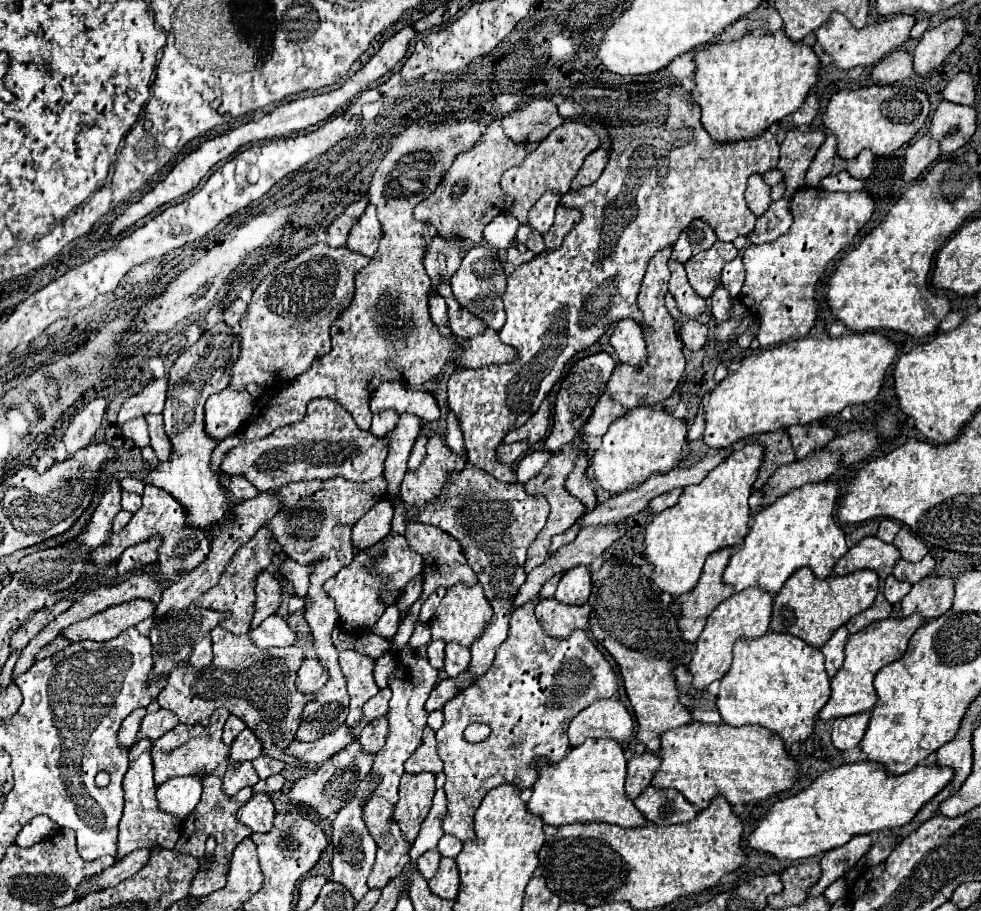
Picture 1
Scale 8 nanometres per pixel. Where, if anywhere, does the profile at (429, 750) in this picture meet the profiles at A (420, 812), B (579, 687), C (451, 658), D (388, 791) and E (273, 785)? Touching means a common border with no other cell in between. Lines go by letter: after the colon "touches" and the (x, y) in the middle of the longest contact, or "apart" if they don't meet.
A: touches (420, 773)
B: touches (437, 750)
C: apart
D: touches (415, 750)
E: apart

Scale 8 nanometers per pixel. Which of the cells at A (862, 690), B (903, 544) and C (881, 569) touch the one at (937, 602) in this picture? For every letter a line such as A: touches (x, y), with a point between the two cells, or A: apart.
A: touches (918, 614)
B: apart
C: apart

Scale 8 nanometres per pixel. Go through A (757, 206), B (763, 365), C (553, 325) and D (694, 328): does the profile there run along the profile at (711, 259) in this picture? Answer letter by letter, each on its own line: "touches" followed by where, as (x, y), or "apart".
A: apart
B: apart
C: touches (724, 241)
D: apart

